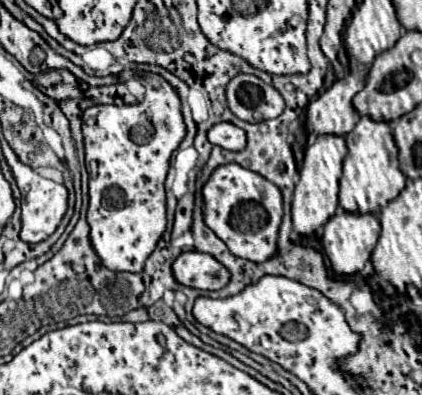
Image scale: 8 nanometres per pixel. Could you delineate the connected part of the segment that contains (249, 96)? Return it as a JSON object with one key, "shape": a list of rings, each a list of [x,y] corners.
{"shape":[[[238,73],[226,87],[230,111],[248,123],[260,123],[282,115],[286,103],[282,95],[256,75]]]}

